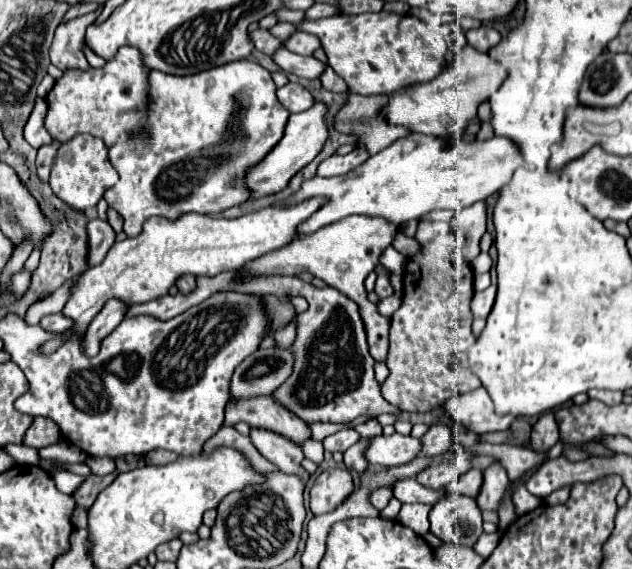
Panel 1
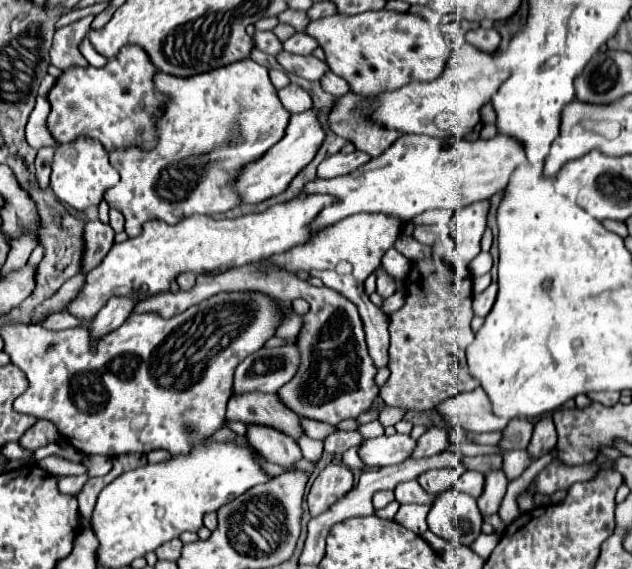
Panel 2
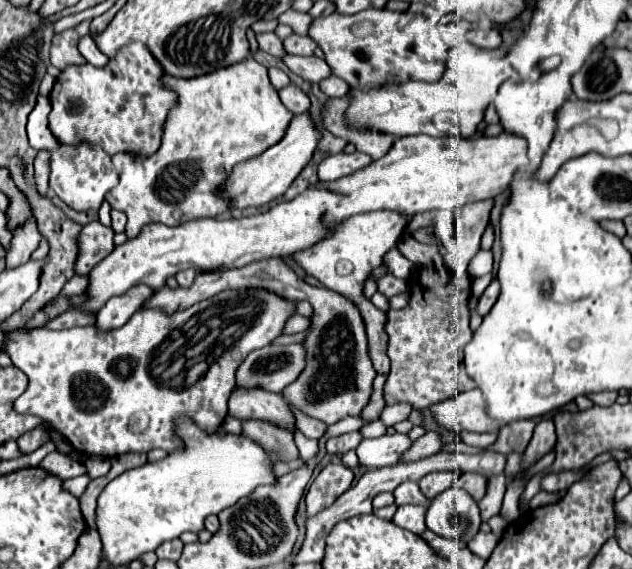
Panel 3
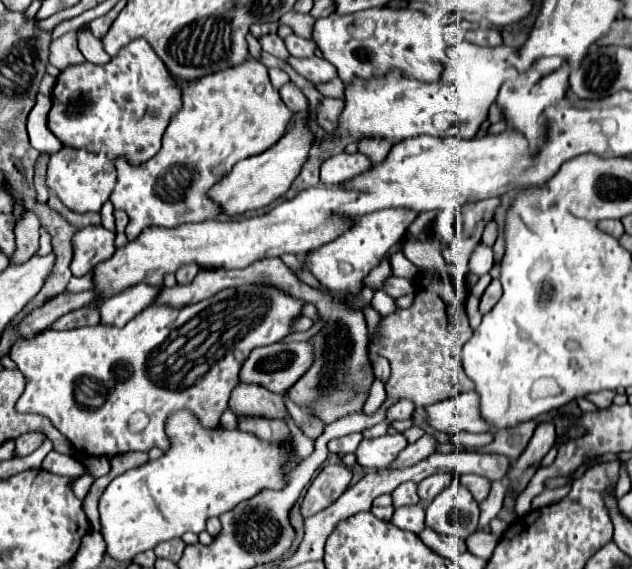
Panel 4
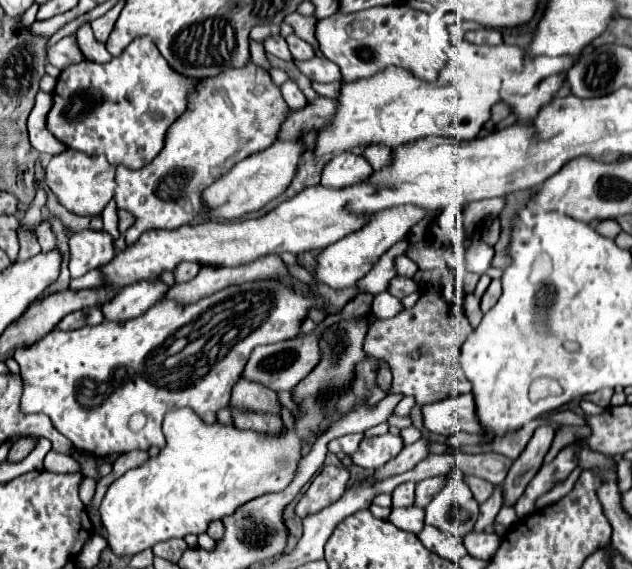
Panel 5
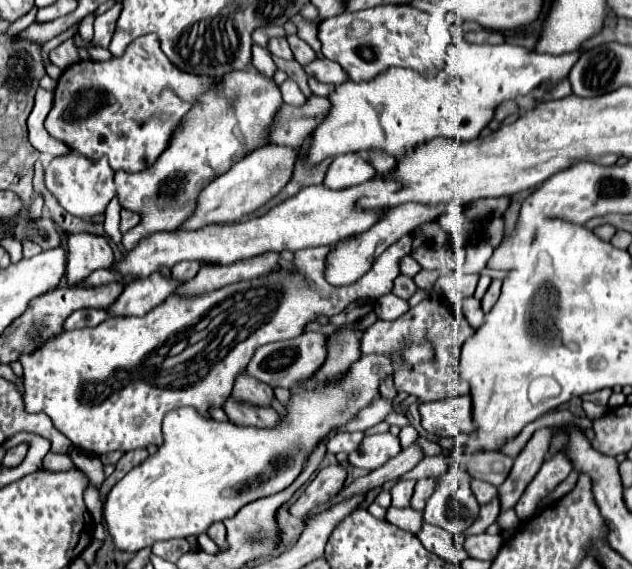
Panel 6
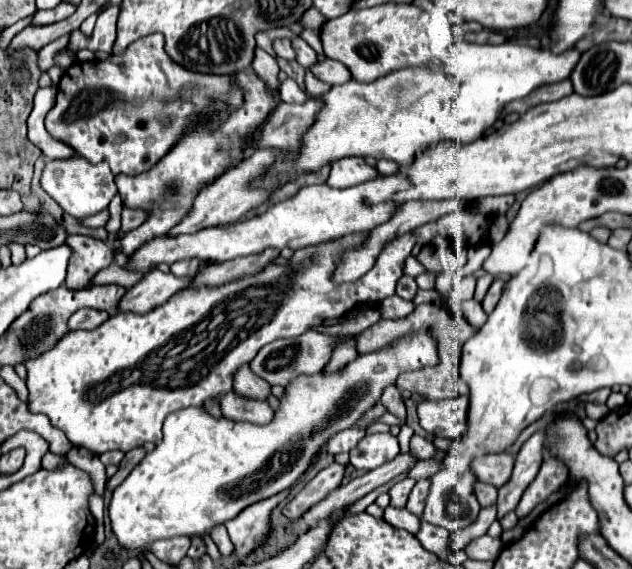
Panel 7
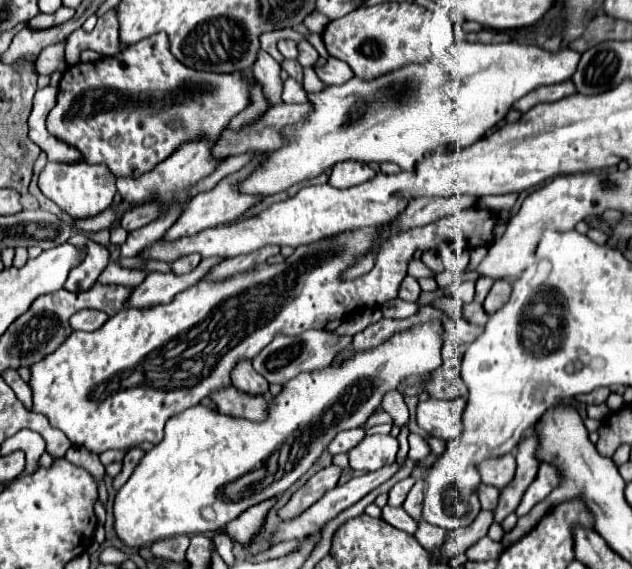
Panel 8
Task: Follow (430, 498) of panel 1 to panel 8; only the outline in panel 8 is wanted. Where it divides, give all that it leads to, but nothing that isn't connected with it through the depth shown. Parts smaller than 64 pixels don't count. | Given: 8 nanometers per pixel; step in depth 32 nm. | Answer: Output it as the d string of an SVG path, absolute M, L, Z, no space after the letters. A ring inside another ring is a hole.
M412 476L396 482L396 484L390 488L390 492L388 492L388 504L390 504L390 506L400 506L400 504L404 502L406 494L410 492L410 488L414 486L414 482L416 482L416 480L414 480Z

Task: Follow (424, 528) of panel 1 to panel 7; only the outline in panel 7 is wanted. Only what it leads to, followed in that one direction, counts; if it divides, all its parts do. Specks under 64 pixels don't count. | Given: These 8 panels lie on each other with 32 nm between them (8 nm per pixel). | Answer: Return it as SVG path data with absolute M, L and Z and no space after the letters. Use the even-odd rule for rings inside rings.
M386 506L384 508L384 520L388 524L392 524L394 528L402 528L410 534L416 534L420 530L420 518L410 514L406 508L394 508L394 506Z

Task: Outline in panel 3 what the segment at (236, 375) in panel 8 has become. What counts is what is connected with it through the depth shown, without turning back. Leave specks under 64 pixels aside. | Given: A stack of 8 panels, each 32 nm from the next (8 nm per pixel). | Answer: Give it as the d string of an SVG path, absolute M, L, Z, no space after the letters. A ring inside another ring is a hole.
M234 388L228 412L238 420L268 420L282 424L284 428L294 428L294 416L282 394L264 392L262 388Z

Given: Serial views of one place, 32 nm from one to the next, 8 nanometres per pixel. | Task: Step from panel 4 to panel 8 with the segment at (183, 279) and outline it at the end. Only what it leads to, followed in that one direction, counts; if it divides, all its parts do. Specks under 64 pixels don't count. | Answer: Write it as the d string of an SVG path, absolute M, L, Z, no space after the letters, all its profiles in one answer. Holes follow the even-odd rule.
M200 254L182 256L180 260L174 260L172 262L172 272L176 272L176 274L188 274L188 272L192 272L200 264L200 260L202 260Z

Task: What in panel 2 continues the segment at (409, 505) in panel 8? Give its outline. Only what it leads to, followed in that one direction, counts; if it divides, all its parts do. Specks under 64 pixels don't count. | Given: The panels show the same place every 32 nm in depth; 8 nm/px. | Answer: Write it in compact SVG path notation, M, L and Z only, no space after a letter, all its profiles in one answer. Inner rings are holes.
M456 466L456 468L440 468L440 470L430 470L426 474L422 474L418 478L418 484L430 492L430 494L442 494L444 490L448 490L456 480L458 476L464 472L462 466Z

